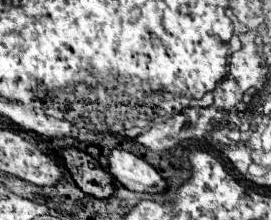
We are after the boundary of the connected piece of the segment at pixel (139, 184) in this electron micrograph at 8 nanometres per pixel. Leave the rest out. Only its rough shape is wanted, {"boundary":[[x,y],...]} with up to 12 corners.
{"boundary":[[111,149],[109,173],[131,191],[159,193],[165,181],[147,161]]}

